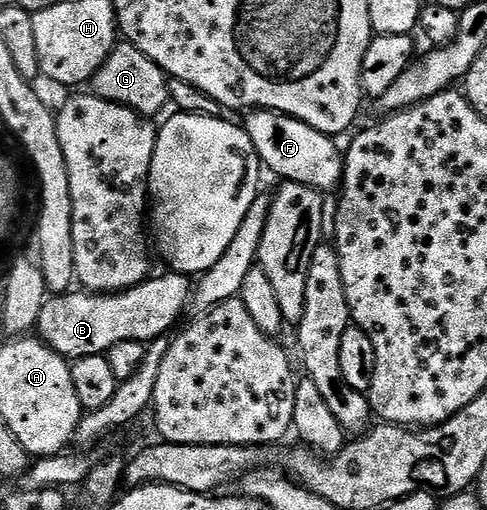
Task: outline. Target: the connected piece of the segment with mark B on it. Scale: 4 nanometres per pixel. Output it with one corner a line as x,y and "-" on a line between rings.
166,270
163,276
151,275
143,284
137,284
123,292
107,294
105,292
71,290
54,294
44,302
43,309
40,310
36,332
43,344
71,362
80,358
107,355
112,350
112,346
116,346
120,342
140,342
147,345
150,341
175,331
174,323
181,318
182,312
184,316
187,311
191,291
192,280
189,275

